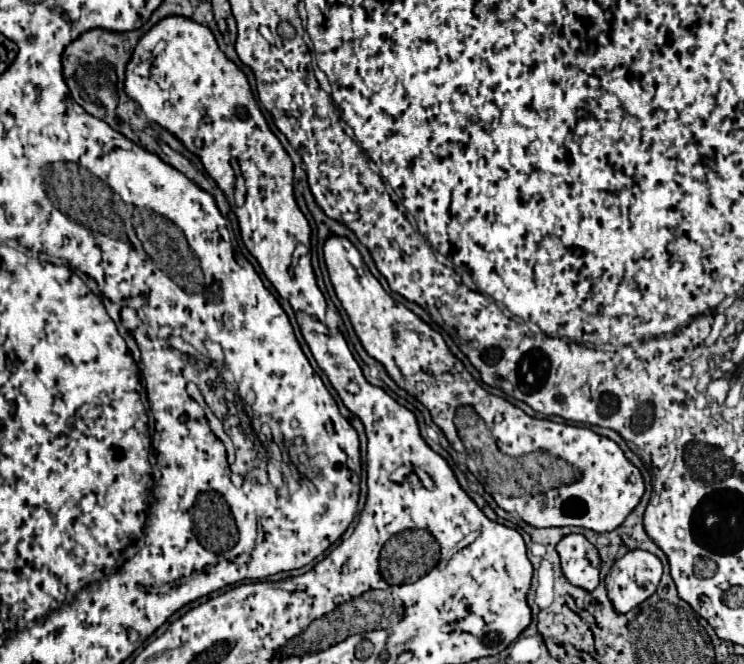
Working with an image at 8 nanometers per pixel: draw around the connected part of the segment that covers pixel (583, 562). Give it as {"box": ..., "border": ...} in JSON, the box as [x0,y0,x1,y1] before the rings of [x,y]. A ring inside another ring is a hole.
{"box":[557,534,601,592],"border":[[[567,534],[557,542],[565,578],[589,592],[597,588],[601,558],[597,548],[583,534]]]}

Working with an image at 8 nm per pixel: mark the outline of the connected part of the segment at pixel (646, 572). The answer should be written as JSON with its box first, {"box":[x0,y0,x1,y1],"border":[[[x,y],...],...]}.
{"box":[607,550,661,614],"border":[[[631,550],[619,558],[607,576],[607,596],[617,614],[645,602],[659,586],[661,560],[645,550]]]}

